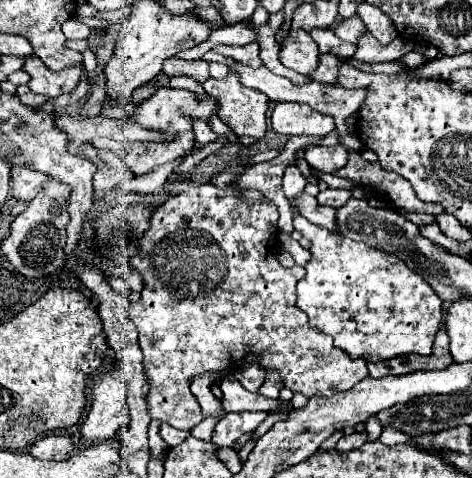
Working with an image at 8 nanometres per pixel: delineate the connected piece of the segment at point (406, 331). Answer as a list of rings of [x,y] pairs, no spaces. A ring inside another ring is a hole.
[[[289,166],[287,174],[283,176],[283,190],[285,196],[291,202],[293,210],[293,226],[311,242],[311,262],[305,266],[307,274],[297,284],[297,306],[309,316],[309,324],[323,334],[329,334],[333,338],[333,344],[341,350],[345,350],[349,356],[365,358],[367,362],[379,362],[389,360],[393,356],[405,356],[405,354],[431,354],[431,346],[435,340],[435,332],[441,326],[441,300],[433,292],[433,288],[415,272],[411,272],[403,260],[397,256],[385,254],[383,250],[371,248],[363,242],[353,242],[343,236],[331,236],[329,230],[319,228],[311,222],[307,222],[299,212],[295,212],[295,196],[305,190],[305,178],[297,170],[297,166]]]

